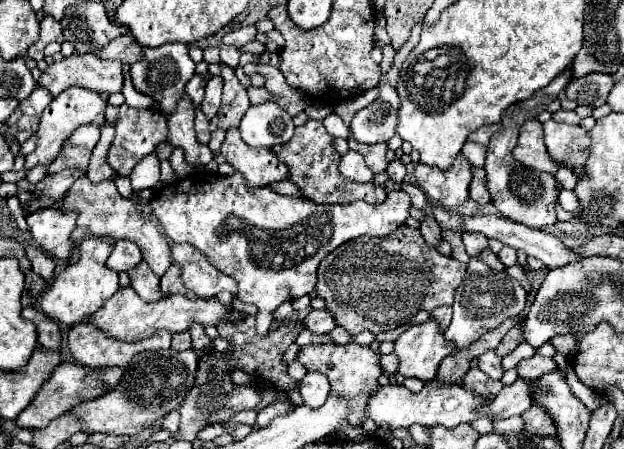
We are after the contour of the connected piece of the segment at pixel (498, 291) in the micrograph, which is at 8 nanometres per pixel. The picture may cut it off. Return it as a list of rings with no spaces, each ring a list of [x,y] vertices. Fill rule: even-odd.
[[[470,257],[468,271],[454,295],[452,303],[454,313],[448,329],[444,331],[444,339],[452,341],[456,351],[468,349],[480,335],[498,327],[504,319],[518,315],[524,309],[524,303],[526,303],[526,291],[516,279],[512,279],[506,271],[496,273],[484,261]]]

